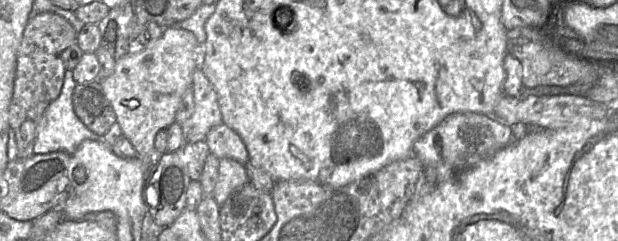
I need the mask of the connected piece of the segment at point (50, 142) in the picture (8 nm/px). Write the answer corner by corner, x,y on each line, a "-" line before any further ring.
66,69
59,96
48,105
38,124
34,154
63,151
71,155
84,140
102,139
89,130
74,111
76,84
72,71

